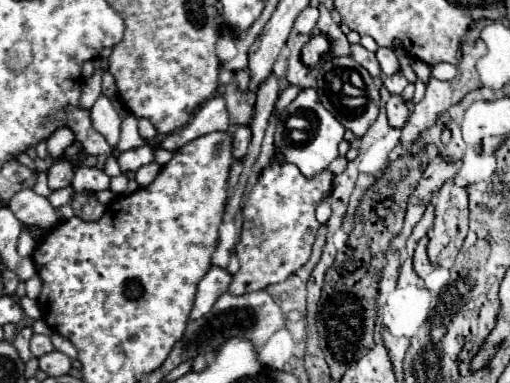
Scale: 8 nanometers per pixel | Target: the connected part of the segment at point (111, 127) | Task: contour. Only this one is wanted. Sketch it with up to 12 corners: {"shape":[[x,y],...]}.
{"shape":[[102,98],[90,110],[94,128],[108,138],[120,132],[122,118],[112,112],[112,102]]}

